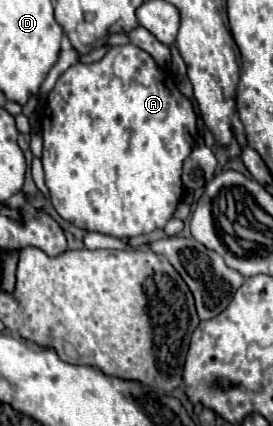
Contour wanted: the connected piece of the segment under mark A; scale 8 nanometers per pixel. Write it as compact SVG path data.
M127 43L127 45L119 45L119 47L111 47L103 59L95 61L95 63L75 63L71 65L59 79L57 85L53 87L53 91L47 97L47 105L43 109L43 117L41 117L41 131L43 131L43 169L45 169L45 185L49 189L51 195L51 203L57 209L57 213L71 221L73 225L87 229L87 231L99 231L105 235L113 235L119 239L125 237L137 237L137 235L147 235L155 229L163 229L167 225L167 221L173 217L175 207L179 205L179 201L183 199L183 183L181 183L181 169L183 169L183 161L189 157L191 149L193 149L193 133L197 131L197 115L193 109L193 103L177 89L173 75L159 67L155 63L155 59Z

